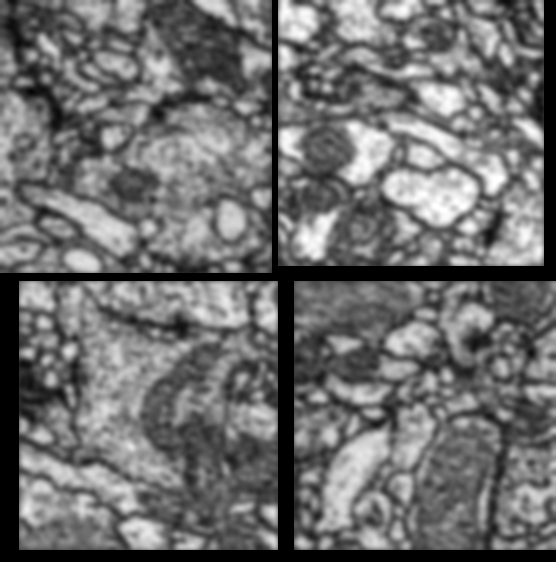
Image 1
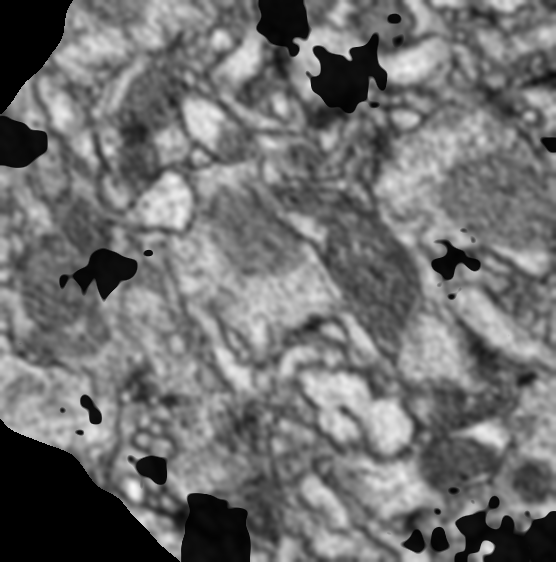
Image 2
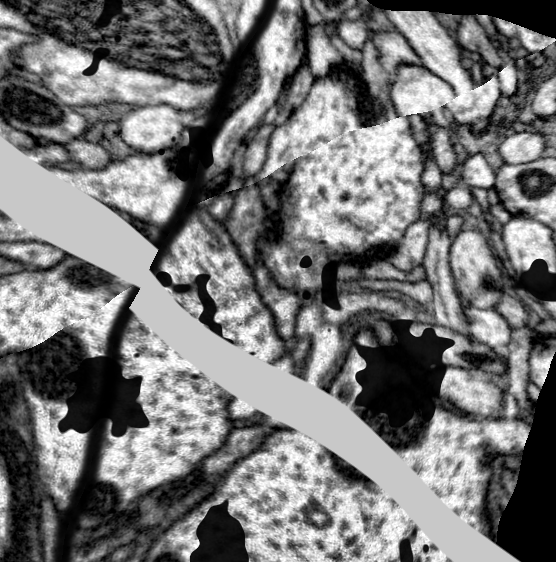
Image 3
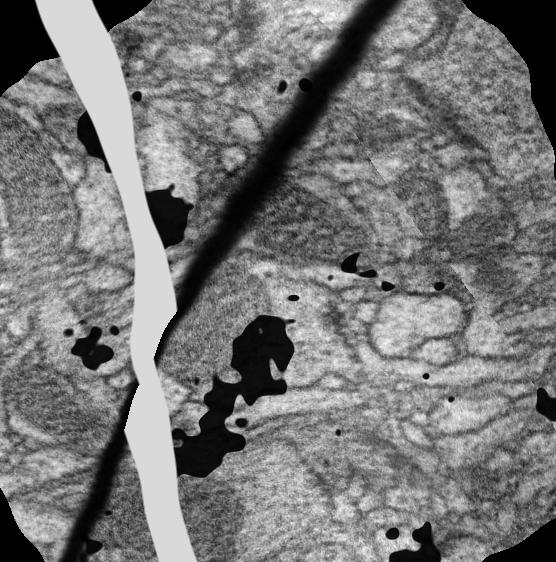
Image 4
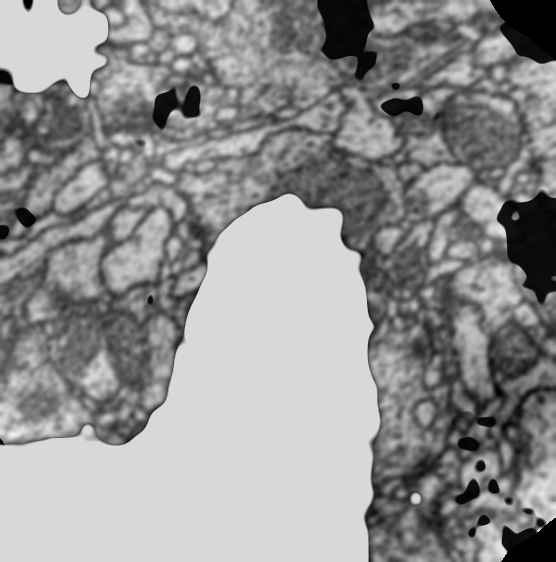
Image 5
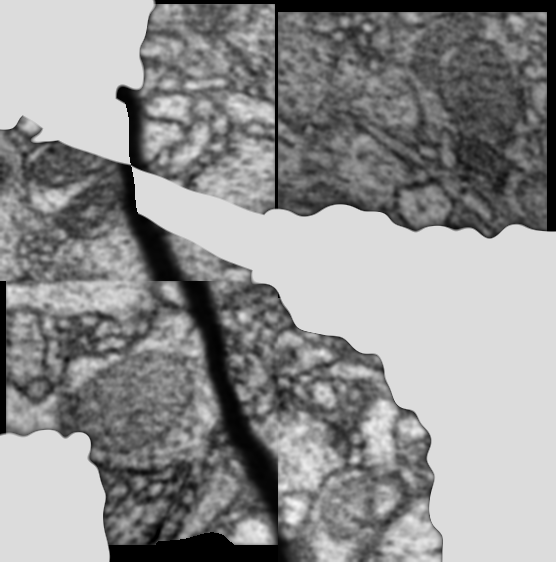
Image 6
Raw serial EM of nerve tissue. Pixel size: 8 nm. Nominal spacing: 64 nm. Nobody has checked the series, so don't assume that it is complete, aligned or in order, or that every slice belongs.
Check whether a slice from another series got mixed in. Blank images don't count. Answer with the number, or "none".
3

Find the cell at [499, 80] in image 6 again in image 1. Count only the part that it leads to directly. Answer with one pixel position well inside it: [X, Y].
[156, 410]

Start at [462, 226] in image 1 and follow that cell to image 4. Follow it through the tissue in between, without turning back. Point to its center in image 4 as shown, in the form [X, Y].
[365, 313]

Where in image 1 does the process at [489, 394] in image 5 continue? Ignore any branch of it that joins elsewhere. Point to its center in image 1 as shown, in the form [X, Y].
[356, 462]

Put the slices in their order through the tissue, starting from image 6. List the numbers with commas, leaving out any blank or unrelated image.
6, 2, 5, 4, 1

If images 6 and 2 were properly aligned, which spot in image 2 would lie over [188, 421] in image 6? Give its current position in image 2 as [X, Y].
[468, 150]

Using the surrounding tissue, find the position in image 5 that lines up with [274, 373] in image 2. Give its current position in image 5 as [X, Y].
[170, 191]

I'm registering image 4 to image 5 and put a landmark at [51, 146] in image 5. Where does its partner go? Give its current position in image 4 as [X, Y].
[494, 466]

